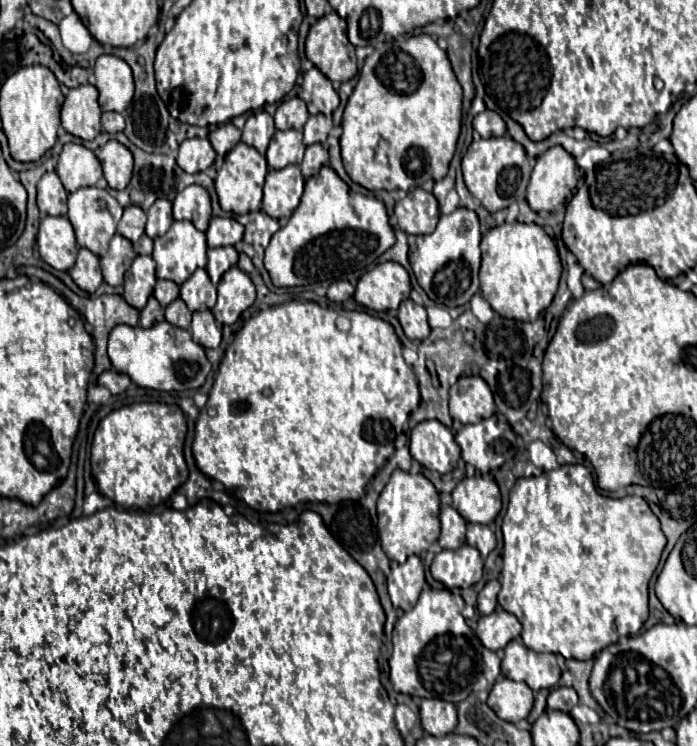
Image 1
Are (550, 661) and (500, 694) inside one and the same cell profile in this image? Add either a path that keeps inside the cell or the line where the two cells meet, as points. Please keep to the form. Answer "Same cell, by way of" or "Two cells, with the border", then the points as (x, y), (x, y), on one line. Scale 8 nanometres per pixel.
Two cells, with the border (502, 676), (506, 678), (511, 678), (516, 682), (525, 682), (535, 692)

